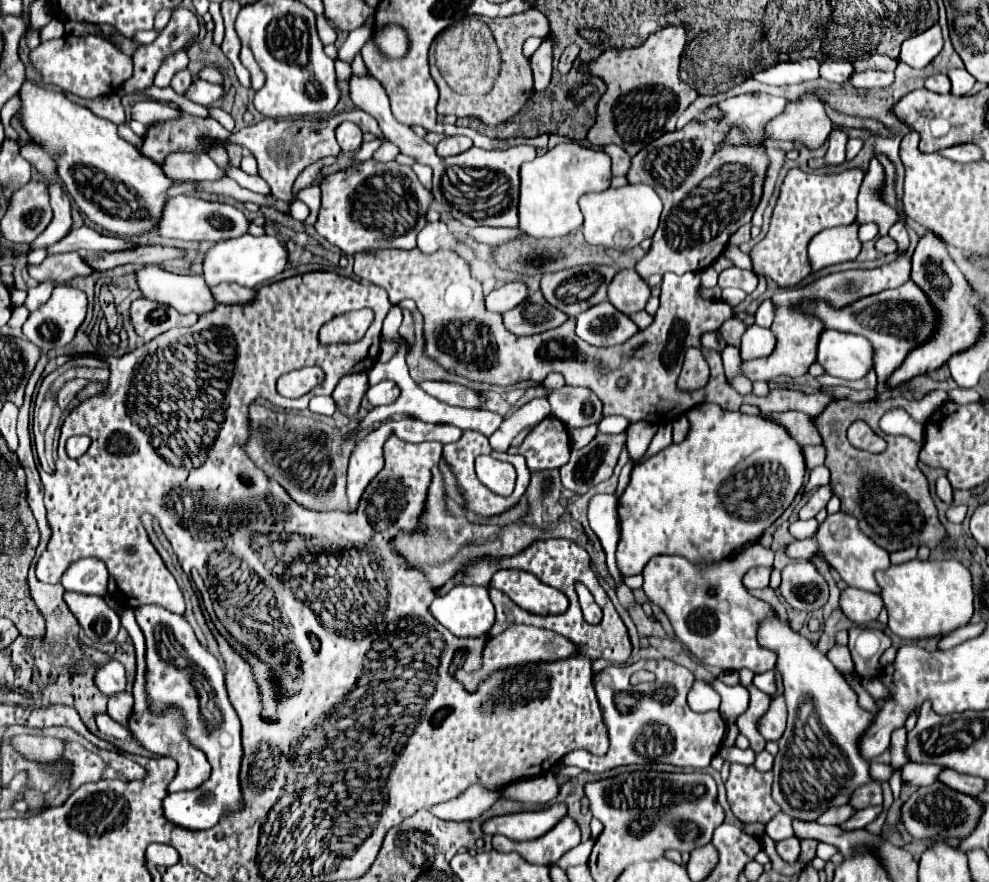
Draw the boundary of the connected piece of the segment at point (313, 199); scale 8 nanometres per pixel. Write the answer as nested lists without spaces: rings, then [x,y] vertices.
[[[311,185],[311,187],[305,187],[297,193],[297,199],[301,199],[309,209],[311,209],[311,215],[307,217],[305,225],[313,225],[315,223],[315,217],[317,217],[317,209],[319,209],[319,201],[321,201],[321,191],[317,185]]]

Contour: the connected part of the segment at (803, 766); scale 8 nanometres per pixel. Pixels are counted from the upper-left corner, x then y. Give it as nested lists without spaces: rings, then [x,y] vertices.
[[[779,615],[765,619],[759,623],[757,629],[757,641],[763,649],[775,651],[777,655],[777,669],[783,679],[783,695],[789,709],[787,729],[783,737],[779,739],[779,753],[775,757],[773,765],[773,799],[781,807],[783,813],[787,813],[793,819],[801,821],[815,821],[825,809],[847,805],[851,793],[861,787],[869,779],[869,763],[859,753],[859,735],[865,733],[865,729],[873,723],[873,715],[859,707],[855,691],[847,685],[843,675],[837,671],[837,667],[827,659],[825,653],[817,649],[815,643],[811,643],[807,637],[799,635],[789,621],[781,619]]]

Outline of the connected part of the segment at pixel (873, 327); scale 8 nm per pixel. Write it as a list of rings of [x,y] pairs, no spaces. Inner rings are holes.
[[[911,279],[907,283],[903,283],[903,287],[899,287],[899,289],[881,291],[877,295],[859,299],[857,303],[843,307],[843,309],[833,309],[825,301],[815,301],[815,303],[805,301],[801,307],[805,311],[811,311],[817,317],[821,317],[829,329],[863,335],[873,343],[875,373],[877,373],[875,395],[877,397],[891,389],[887,385],[889,375],[893,375],[893,371],[899,367],[899,363],[903,363],[903,357],[907,357],[907,351],[923,345],[935,333],[935,327],[939,323],[939,315],[937,315],[935,307],[931,307],[931,303],[927,303],[927,297],[923,295],[921,287],[917,287]]]

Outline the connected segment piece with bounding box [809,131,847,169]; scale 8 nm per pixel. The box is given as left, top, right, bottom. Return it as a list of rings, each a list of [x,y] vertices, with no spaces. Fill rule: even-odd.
[[[833,131],[825,157],[811,159],[809,167],[819,169],[819,167],[825,167],[825,165],[843,165],[846,159],[846,145],[847,135],[843,131]]]

